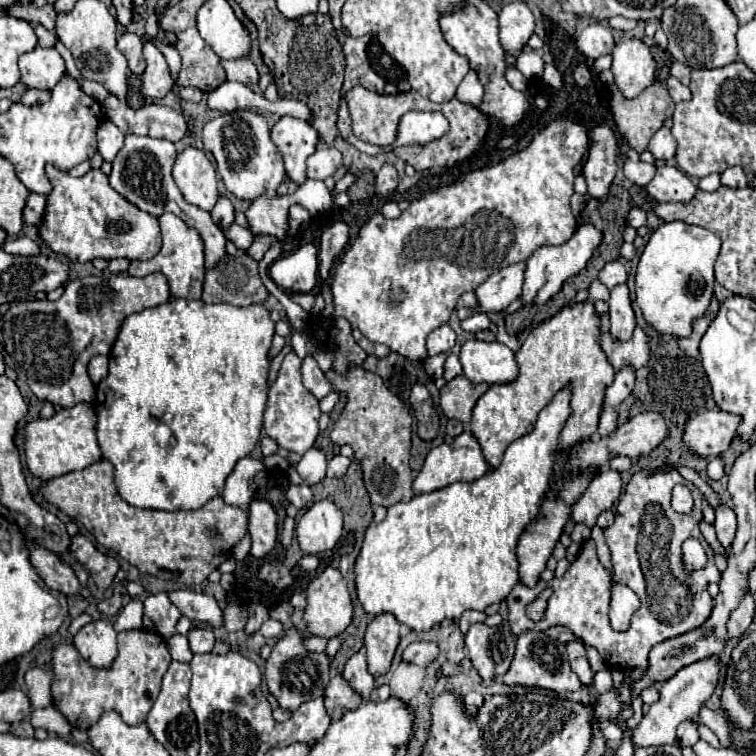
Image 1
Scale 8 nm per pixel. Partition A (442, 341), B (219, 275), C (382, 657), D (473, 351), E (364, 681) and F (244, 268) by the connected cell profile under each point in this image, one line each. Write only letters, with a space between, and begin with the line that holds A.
A
B F
C
D
E

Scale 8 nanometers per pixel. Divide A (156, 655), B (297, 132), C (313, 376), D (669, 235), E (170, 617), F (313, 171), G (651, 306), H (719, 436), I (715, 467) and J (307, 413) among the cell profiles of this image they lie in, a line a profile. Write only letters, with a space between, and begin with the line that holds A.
A
B
C
D G
E
F
H
I
J

